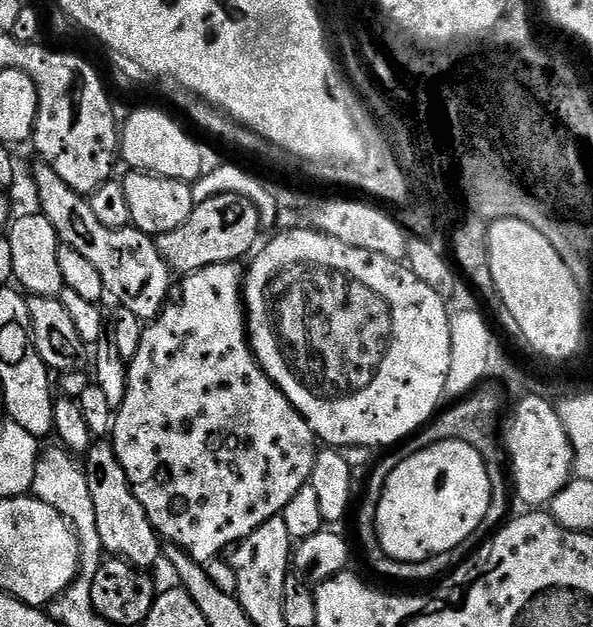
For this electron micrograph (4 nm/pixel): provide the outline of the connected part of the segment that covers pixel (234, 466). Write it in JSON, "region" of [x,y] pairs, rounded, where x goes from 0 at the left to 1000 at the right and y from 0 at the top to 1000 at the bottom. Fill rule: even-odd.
{"region":[[[393,418],[388,421],[363,421],[361,424],[347,424],[332,434],[315,435],[309,442],[310,447],[302,448],[300,472],[304,466],[304,478],[292,477],[288,482],[278,485],[275,494],[270,496],[270,504],[265,510],[255,512],[245,522],[239,533],[239,545],[233,552],[233,565],[226,565],[226,571],[216,581],[216,620],[212,622],[212,635],[206,641],[202,651],[194,652],[192,668],[189,673],[189,692],[185,707],[189,716],[199,724],[199,737],[206,737],[206,750],[212,750],[212,762],[223,777],[226,794],[233,794],[233,801],[239,801],[239,813],[246,813],[246,820],[253,826],[253,833],[263,841],[263,850],[270,853],[283,868],[297,868],[307,877],[314,877],[314,884],[320,884],[320,890],[327,890],[336,900],[349,903],[354,895],[366,892],[373,885],[376,874],[390,876],[393,871],[405,866],[428,845],[435,845],[435,839],[442,839],[442,833],[449,833],[455,826],[474,821],[482,807],[482,801],[489,801],[489,794],[496,794],[496,788],[503,788],[503,781],[509,781],[513,774],[521,770],[526,764],[526,751],[530,750],[530,737],[533,735],[533,724],[536,719],[536,703],[530,686],[523,686],[523,679],[516,673],[516,667],[509,667],[509,660],[503,660],[503,654],[482,635],[482,628],[476,628],[476,622],[469,622],[469,616],[454,603],[438,587],[438,579],[432,576],[432,568],[425,561],[425,552],[418,541],[418,506],[411,496],[411,443],[415,439],[415,427],[410,419]]]}

